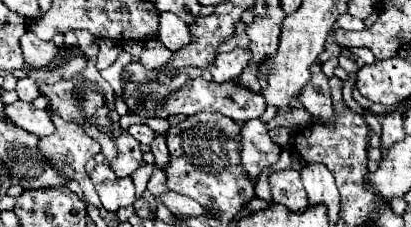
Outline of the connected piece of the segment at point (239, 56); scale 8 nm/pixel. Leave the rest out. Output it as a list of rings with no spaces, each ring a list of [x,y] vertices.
[[[237,47],[231,53],[221,53],[209,67],[209,71],[215,83],[225,83],[239,77],[249,61],[251,61],[251,51]]]

